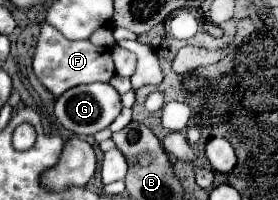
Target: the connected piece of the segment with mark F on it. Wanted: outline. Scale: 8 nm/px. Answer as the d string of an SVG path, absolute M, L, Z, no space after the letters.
M41 23L41 31L39 31L35 53L33 53L33 71L43 83L43 87L49 89L55 97L63 95L67 89L75 85L93 83L93 81L109 81L115 75L109 49L97 47L87 39L69 41L55 27L47 23Z

